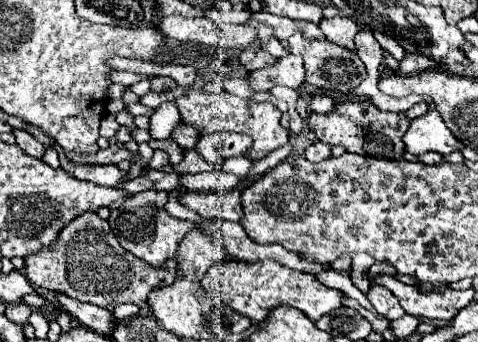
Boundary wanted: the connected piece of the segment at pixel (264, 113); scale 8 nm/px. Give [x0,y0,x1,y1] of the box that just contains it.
[175,77,289,159]

